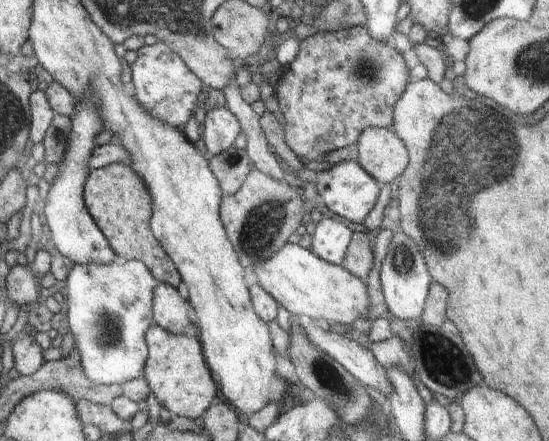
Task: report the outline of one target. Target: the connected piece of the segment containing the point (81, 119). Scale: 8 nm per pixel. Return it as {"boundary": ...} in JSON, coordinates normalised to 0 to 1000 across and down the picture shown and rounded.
{"boundary":[[[169,224],[157,229],[140,227],[140,256],[129,270],[129,311],[126,313],[126,336],[118,345],[107,376],[100,415],[93,420],[86,454],[73,463],[71,474],[80,488],[80,503],[87,503],[91,524],[84,535],[93,537],[102,567],[140,599],[179,596],[200,599],[215,594],[215,580],[195,537],[175,508],[157,465],[157,449],[149,449],[149,435],[157,435],[157,404],[160,361],[166,345],[173,340],[173,311],[189,283],[180,270],[177,238]]]}

